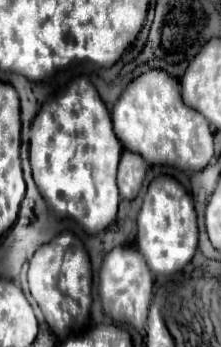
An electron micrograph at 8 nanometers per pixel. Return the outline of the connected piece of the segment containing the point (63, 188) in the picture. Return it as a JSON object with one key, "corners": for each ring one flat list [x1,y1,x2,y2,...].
{"corners":[[75,77,67,83,65,89,61,89,51,101,43,103,37,117,31,125,31,147,29,147,29,159,33,169,33,179,45,197,45,201,55,209,61,217,73,217,81,227,97,235,99,231,107,229,116,221,117,206,120,202,119,189,117,189,117,165,121,158,121,143,113,133,111,127,111,115,101,101,97,89,91,85,87,77]]}

